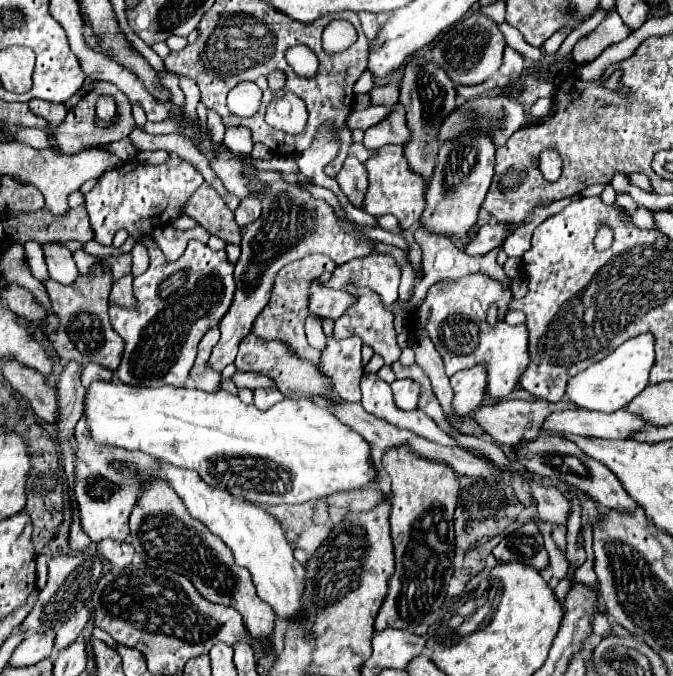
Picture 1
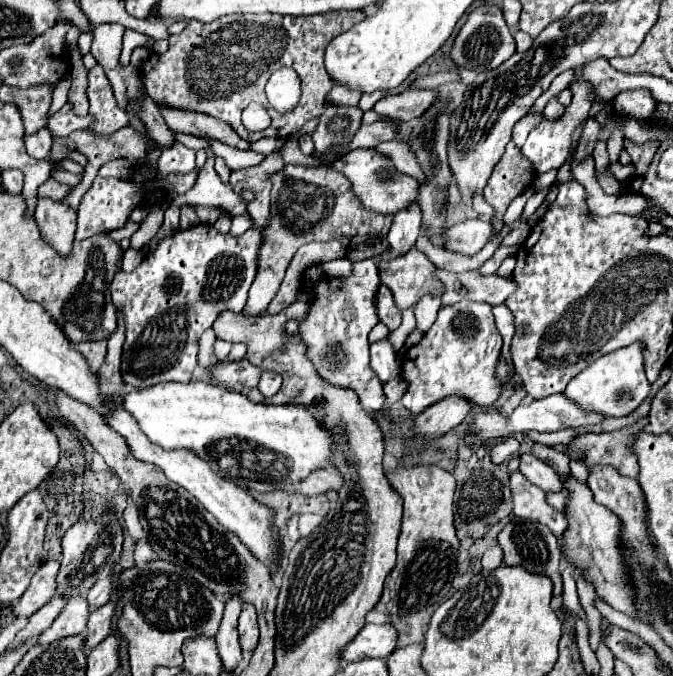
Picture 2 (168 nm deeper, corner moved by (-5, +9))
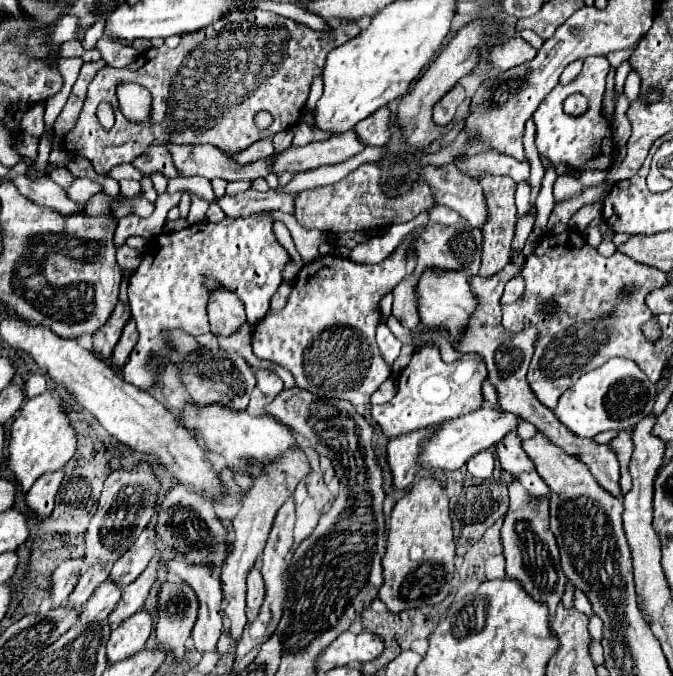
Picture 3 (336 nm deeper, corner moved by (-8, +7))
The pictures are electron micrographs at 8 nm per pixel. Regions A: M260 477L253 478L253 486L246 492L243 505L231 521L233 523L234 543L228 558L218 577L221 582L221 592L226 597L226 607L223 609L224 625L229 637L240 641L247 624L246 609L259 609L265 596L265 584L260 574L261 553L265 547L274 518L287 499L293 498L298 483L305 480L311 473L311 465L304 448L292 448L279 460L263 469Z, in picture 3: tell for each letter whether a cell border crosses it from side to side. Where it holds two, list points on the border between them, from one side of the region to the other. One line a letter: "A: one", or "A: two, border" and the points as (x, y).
A: two, border (259, 563), (247, 573), (245, 597), (245, 605), (247, 607)

